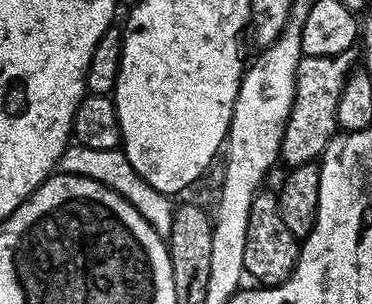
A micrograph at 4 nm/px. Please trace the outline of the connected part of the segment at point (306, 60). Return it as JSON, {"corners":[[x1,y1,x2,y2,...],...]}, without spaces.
{"corners":[[301,55,297,66,295,80,295,98,291,106,289,123,282,138,281,162,290,162,294,158,306,156,313,161,321,153,324,144,318,134,322,126,337,115,339,94,345,84,345,73,342,72,332,56]]}

